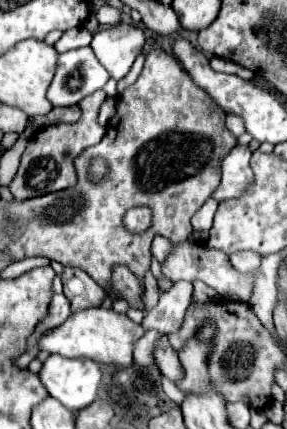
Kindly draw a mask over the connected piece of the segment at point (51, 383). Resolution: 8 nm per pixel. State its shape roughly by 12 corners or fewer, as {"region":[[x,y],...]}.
{"region":[[51,354],[39,370],[49,396],[77,412],[97,398],[101,370]]}

